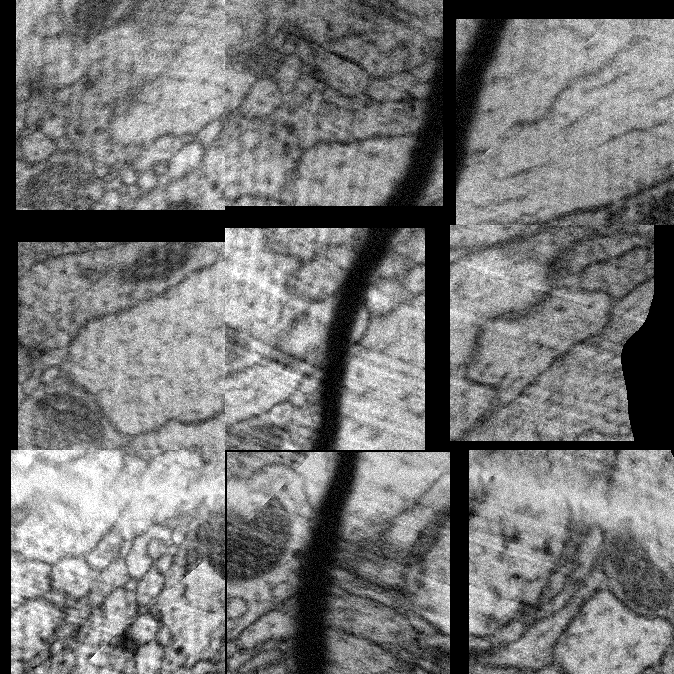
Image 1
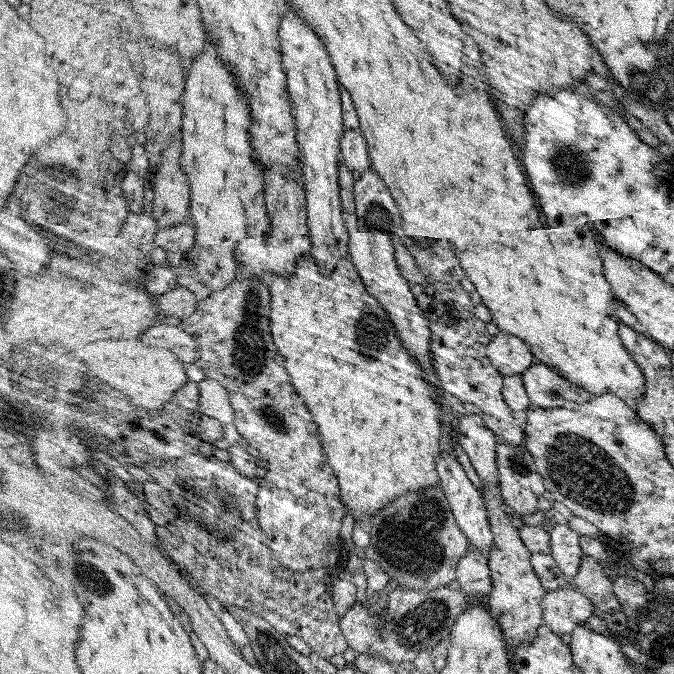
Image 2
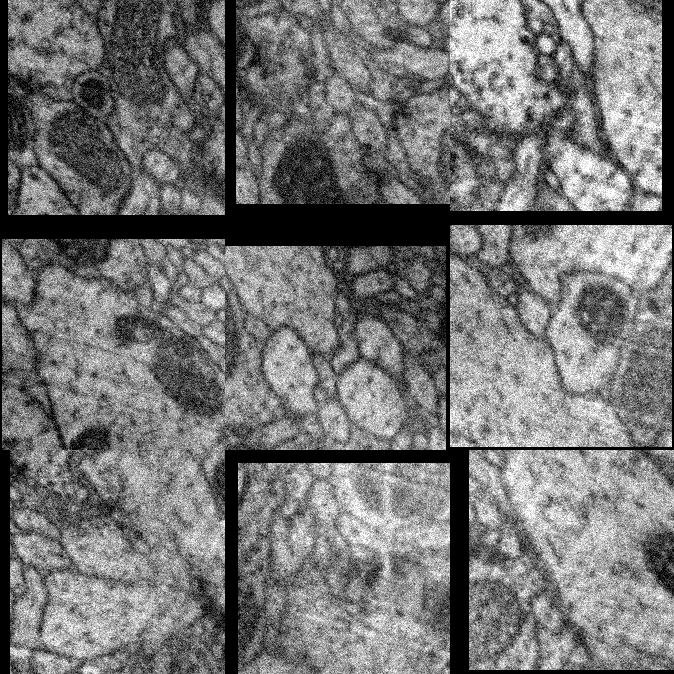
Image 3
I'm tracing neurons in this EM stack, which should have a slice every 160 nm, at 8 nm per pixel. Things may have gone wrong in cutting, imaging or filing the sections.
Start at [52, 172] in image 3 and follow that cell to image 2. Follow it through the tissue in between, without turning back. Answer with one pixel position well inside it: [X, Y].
[660, 408]

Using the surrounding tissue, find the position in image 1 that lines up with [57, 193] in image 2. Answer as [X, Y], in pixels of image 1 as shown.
[389, 2]

